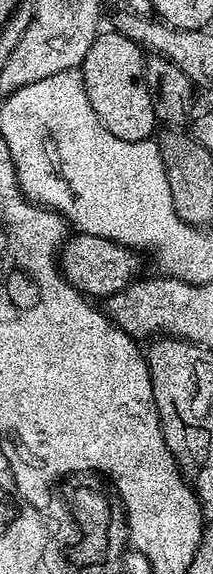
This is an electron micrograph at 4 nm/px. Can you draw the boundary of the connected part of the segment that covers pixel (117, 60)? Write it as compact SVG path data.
M99 33L92 48L88 48L88 56L84 56L80 67L80 76L88 92L88 104L92 104L92 112L100 116L100 124L104 124L104 128L120 140L139 142L150 138L154 126L159 125L146 83L144 50L128 36L109 33Z

